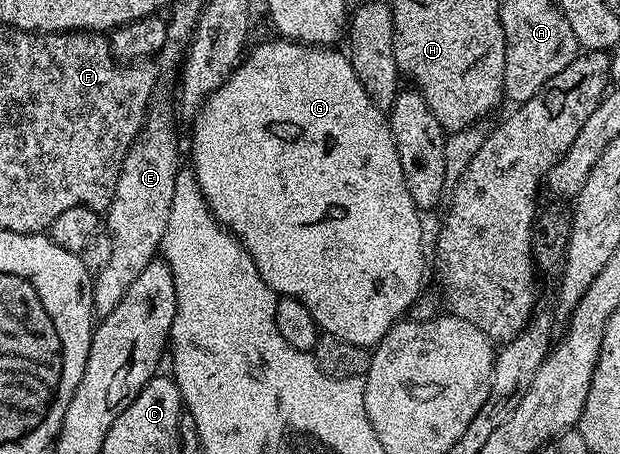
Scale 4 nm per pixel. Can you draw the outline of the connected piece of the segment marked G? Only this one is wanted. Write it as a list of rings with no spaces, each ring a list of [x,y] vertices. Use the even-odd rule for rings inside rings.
[[[280,36],[274,37],[274,42],[261,42],[257,47],[250,49],[248,53],[242,57],[241,61],[233,68],[232,74],[226,79],[210,98],[205,101],[204,106],[197,111],[197,117],[192,123],[193,126],[193,162],[191,169],[195,172],[195,176],[199,180],[199,188],[203,188],[203,196],[207,200],[207,204],[211,208],[211,212],[220,221],[226,230],[229,230],[235,237],[239,238],[245,246],[245,251],[251,256],[251,260],[255,260],[255,268],[259,268],[259,276],[263,276],[263,280],[273,289],[274,294],[287,298],[294,298],[303,304],[307,304],[307,312],[311,312],[311,316],[315,316],[318,327],[324,333],[335,336],[339,340],[347,340],[347,344],[359,344],[360,346],[376,347],[377,343],[383,340],[383,336],[396,322],[402,321],[412,311],[413,303],[421,297],[425,282],[425,234],[421,231],[422,211],[418,210],[415,200],[411,200],[411,192],[407,192],[407,180],[403,180],[403,164],[399,164],[399,152],[397,145],[393,139],[393,133],[389,127],[389,120],[386,111],[382,107],[376,106],[371,100],[371,96],[367,96],[367,92],[363,88],[363,84],[359,84],[359,76],[356,75],[355,68],[350,62],[350,55],[343,52],[340,54],[337,48],[330,48],[325,44],[306,44],[303,42],[291,42],[287,38]]]

